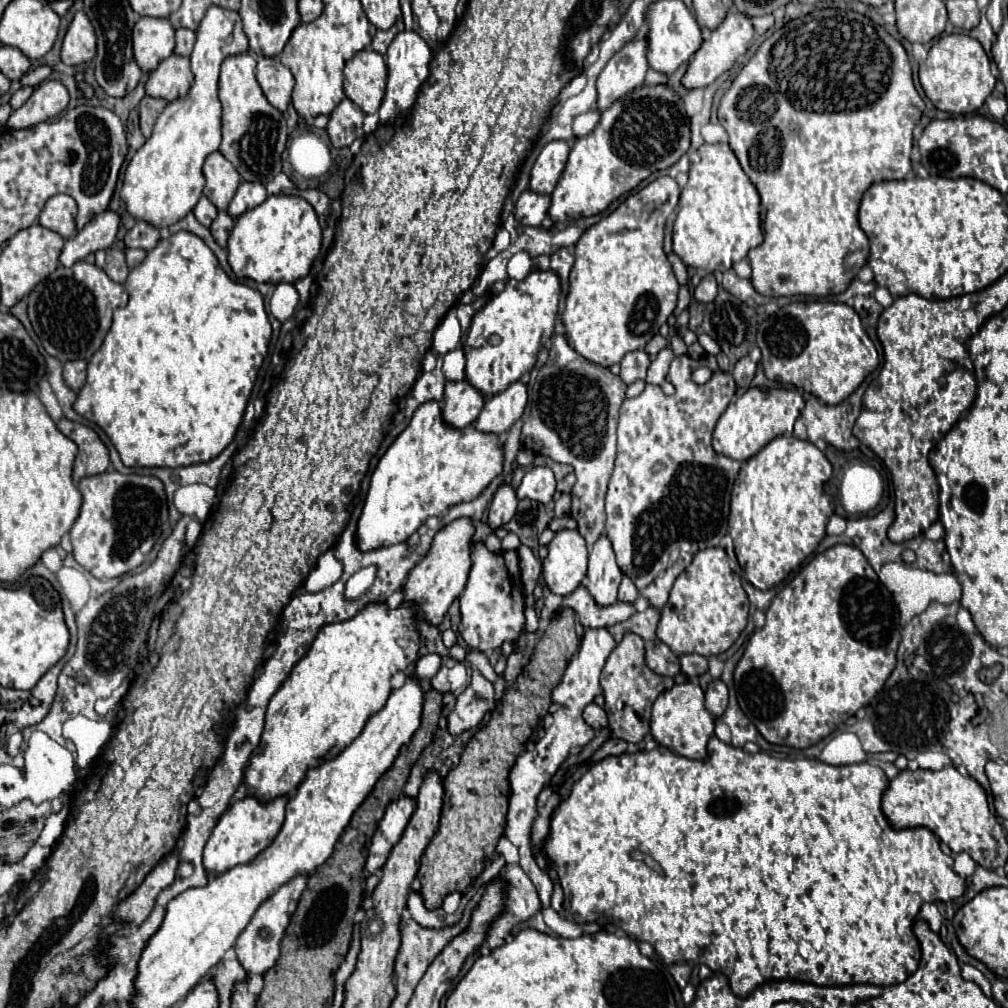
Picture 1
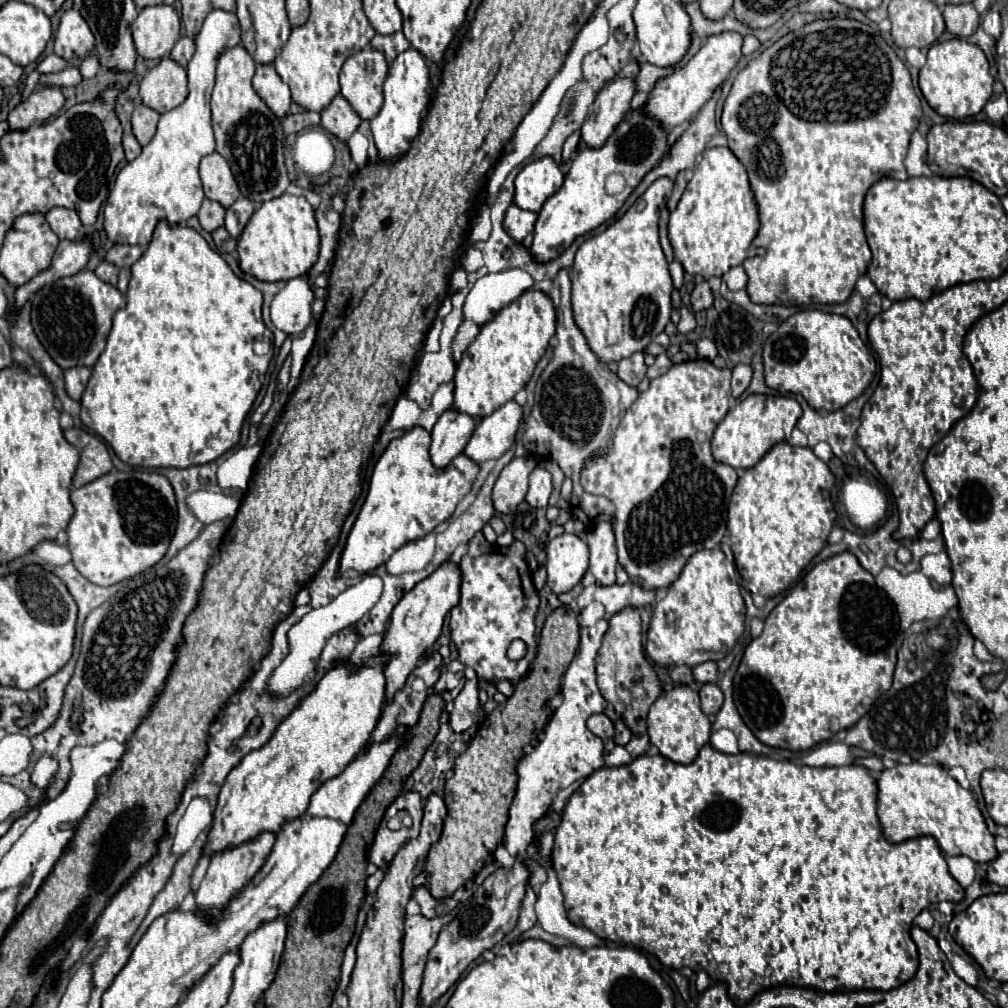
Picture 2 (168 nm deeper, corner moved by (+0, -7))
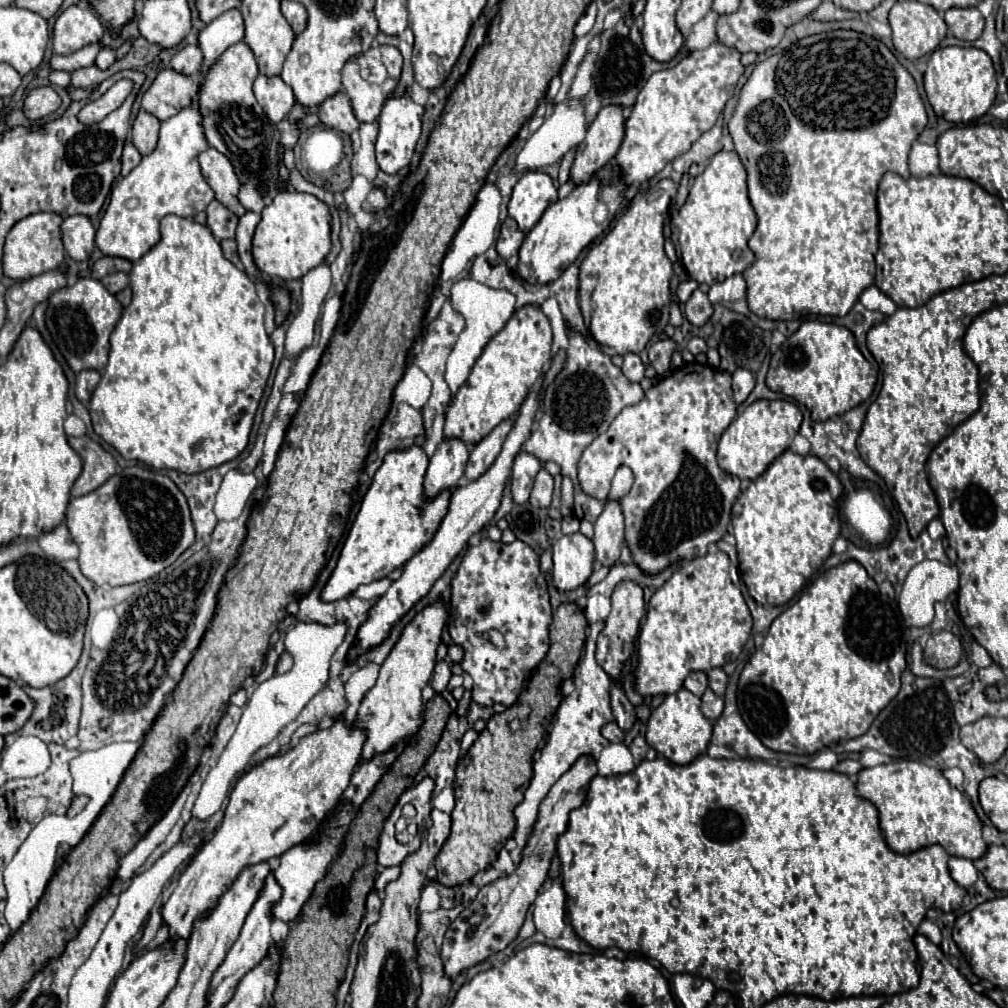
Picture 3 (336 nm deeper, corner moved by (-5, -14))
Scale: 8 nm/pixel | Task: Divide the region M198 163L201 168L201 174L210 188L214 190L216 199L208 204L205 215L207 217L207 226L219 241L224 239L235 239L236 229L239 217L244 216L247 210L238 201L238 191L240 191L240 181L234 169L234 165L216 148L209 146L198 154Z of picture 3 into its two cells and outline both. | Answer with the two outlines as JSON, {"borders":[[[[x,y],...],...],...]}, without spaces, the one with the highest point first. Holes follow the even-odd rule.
{"borders":[[[[212,146],[203,149],[197,158],[204,180],[216,194],[215,200],[234,212],[236,216],[244,216],[247,210],[238,201],[240,181],[230,160]]],[[[215,200],[208,204],[205,215],[207,226],[219,241],[224,239],[235,239],[239,217],[226,208],[223,204]]]]}

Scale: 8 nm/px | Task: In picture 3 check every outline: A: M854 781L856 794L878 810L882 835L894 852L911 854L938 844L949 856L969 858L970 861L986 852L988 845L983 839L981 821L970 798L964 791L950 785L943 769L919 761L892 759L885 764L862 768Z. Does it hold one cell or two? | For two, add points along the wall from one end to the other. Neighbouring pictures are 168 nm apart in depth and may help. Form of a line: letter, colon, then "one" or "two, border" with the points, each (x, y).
A: one

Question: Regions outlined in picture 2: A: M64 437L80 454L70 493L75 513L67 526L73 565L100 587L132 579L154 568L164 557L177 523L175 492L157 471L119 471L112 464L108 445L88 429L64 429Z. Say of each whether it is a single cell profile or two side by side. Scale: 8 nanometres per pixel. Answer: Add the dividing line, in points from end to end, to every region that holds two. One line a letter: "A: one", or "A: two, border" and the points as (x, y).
A: two, border (113, 468), (81, 486), (72, 488)

